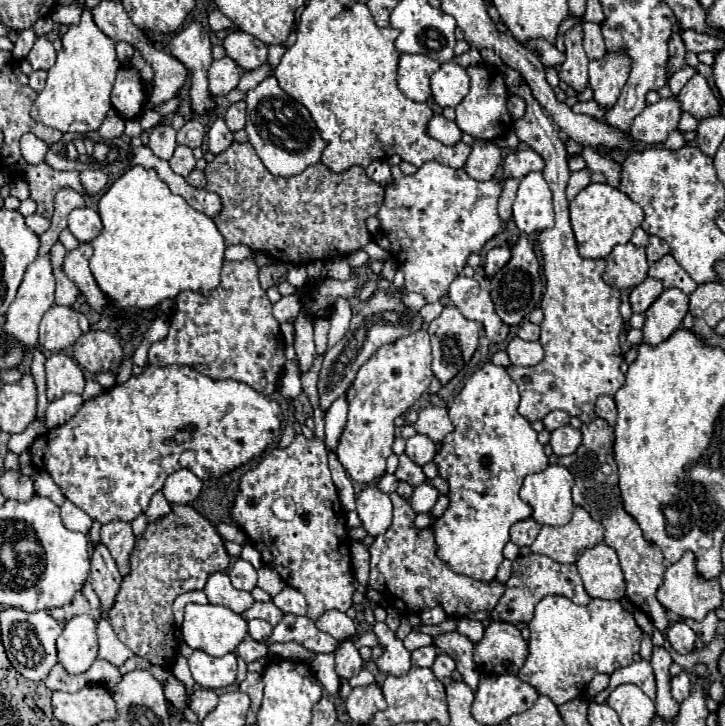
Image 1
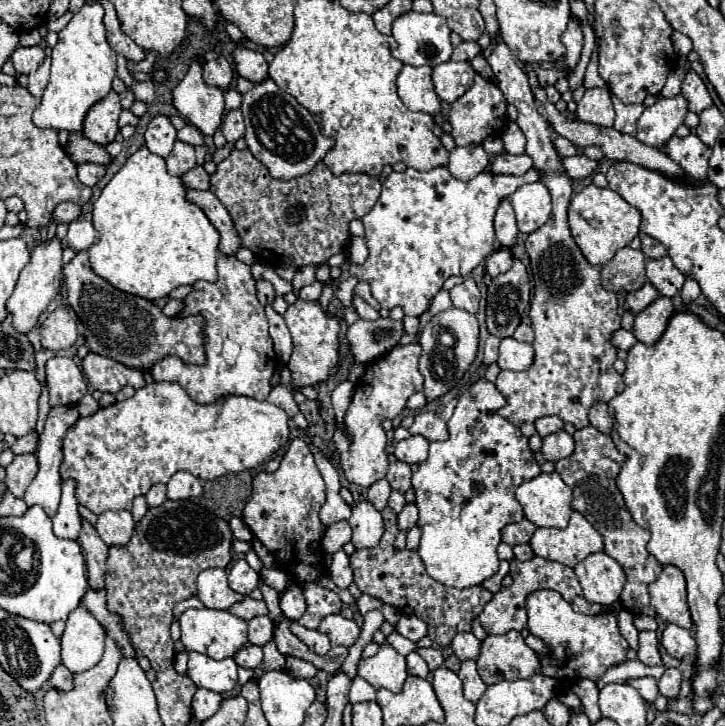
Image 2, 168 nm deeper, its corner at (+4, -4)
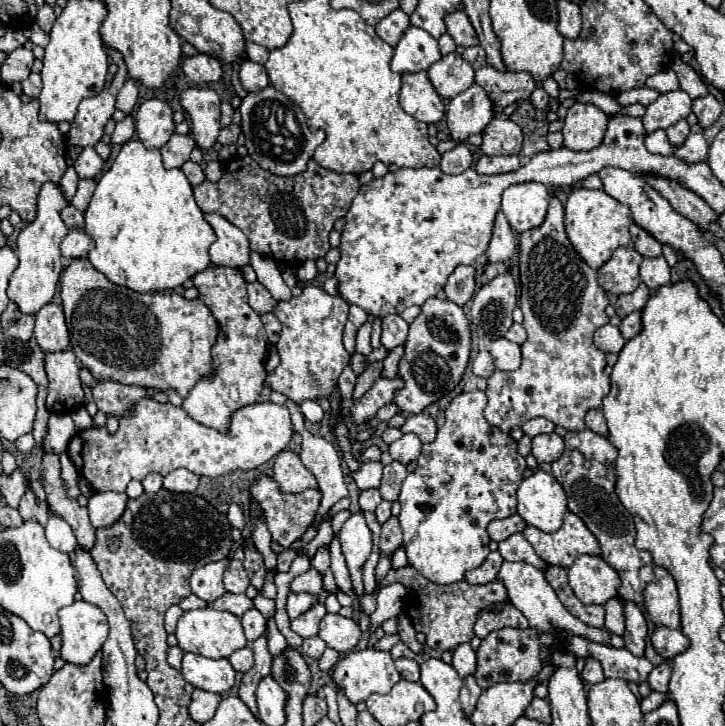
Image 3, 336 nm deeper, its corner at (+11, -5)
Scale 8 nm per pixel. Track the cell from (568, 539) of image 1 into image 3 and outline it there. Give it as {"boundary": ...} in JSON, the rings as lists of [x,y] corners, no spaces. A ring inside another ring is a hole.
{"boundary":[[[571,511],[565,513],[563,525],[555,533],[543,533],[535,527],[527,527],[521,533],[535,549],[535,553],[549,565],[569,569],[579,555],[601,555],[599,541],[585,527],[585,523]]]}

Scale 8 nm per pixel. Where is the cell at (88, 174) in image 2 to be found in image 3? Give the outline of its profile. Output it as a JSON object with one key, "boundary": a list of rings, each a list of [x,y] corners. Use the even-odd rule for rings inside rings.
{"boundary":[[[85,147],[81,151],[81,155],[77,157],[77,161],[75,161],[75,171],[83,179],[93,179],[93,177],[97,177],[101,173],[103,163],[105,161],[97,155],[97,151],[93,147]]]}

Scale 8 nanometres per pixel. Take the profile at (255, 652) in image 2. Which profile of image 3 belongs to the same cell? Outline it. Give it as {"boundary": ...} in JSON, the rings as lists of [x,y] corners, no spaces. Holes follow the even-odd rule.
{"boundary":[[[243,647],[243,649],[237,649],[231,657],[229,657],[229,663],[233,665],[235,671],[239,673],[245,673],[253,667],[253,651],[251,647]]]}

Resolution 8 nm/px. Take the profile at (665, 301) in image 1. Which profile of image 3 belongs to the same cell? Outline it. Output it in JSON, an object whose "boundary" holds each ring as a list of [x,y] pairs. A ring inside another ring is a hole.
{"boundary":[[[639,311],[629,313],[629,315],[621,321],[619,331],[621,331],[621,335],[623,335],[625,339],[633,339],[633,337],[641,331],[641,313],[639,313]]]}

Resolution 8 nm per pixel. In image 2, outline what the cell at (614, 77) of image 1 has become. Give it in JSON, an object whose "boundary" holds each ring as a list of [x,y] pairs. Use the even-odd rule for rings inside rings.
{"boundary":[[[588,88],[578,102],[576,116],[582,122],[590,122],[596,126],[612,126],[614,124],[614,104],[608,88]]]}

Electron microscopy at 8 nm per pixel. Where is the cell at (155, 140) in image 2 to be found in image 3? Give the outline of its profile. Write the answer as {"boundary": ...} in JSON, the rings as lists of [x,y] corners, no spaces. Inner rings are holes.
{"boundary":[[[161,99],[143,101],[135,113],[135,131],[147,149],[161,149],[175,131],[169,103]]]}

